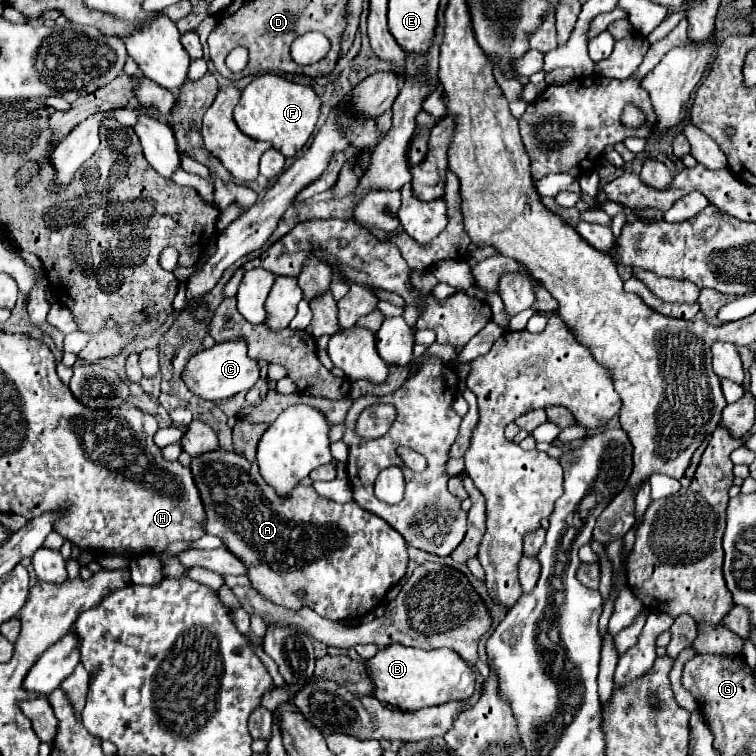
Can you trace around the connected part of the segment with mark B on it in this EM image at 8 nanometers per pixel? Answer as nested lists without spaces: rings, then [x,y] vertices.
[[[386,646],[374,658],[366,660],[366,668],[374,680],[376,692],[374,696],[384,704],[394,704],[404,712],[416,712],[424,706],[438,706],[450,700],[468,700],[476,690],[476,672],[450,648],[440,650],[418,650],[408,646]]]

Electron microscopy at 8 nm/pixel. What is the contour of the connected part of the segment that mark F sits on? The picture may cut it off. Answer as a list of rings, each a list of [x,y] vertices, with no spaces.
[[[264,74],[252,80],[244,90],[238,106],[234,108],[234,120],[238,128],[250,138],[268,140],[284,156],[294,156],[308,142],[316,128],[320,114],[320,98],[310,86],[288,82],[276,74]]]

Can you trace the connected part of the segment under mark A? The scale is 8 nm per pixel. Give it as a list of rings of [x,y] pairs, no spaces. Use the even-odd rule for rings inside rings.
[[[212,450],[212,452],[206,452],[206,454],[200,454],[200,456],[192,456],[192,462],[190,462],[190,470],[192,470],[192,476],[194,476],[194,482],[196,482],[196,488],[200,492],[200,498],[202,498],[202,504],[204,504],[204,512],[206,512],[206,518],[204,518],[204,530],[206,534],[212,534],[212,536],[218,536],[224,546],[238,558],[246,564],[248,568],[248,578],[252,582],[252,586],[264,596],[268,598],[270,602],[274,604],[280,604],[288,610],[300,610],[302,606],[310,606],[316,614],[320,614],[322,618],[328,618],[332,622],[342,622],[342,620],[356,620],[356,618],[362,618],[366,614],[370,614],[376,606],[382,604],[388,588],[392,588],[396,582],[400,582],[400,578],[406,574],[406,568],[408,568],[408,550],[406,550],[406,542],[400,538],[400,534],[396,530],[392,530],[388,526],[388,522],[384,522],[382,518],[378,518],[376,514],[370,514],[368,510],[362,510],[356,502],[346,502],[346,504],[336,504],[332,500],[326,500],[326,498],[320,498],[314,488],[310,484],[298,484],[290,490],[288,496],[278,496],[276,490],[272,486],[268,486],[264,482],[264,478],[260,476],[258,472],[258,464],[256,462],[248,462],[242,454],[236,454],[232,450]],[[298,590],[304,590],[306,592],[306,598],[298,598],[296,592]]]

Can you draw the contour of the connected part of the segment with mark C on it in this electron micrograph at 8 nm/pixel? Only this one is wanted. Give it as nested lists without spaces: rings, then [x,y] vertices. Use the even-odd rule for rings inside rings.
[[[230,338],[226,342],[214,344],[208,350],[202,350],[190,358],[182,374],[188,388],[204,400],[222,400],[238,392],[248,392],[260,378],[258,360],[248,356],[248,344],[244,338]]]

